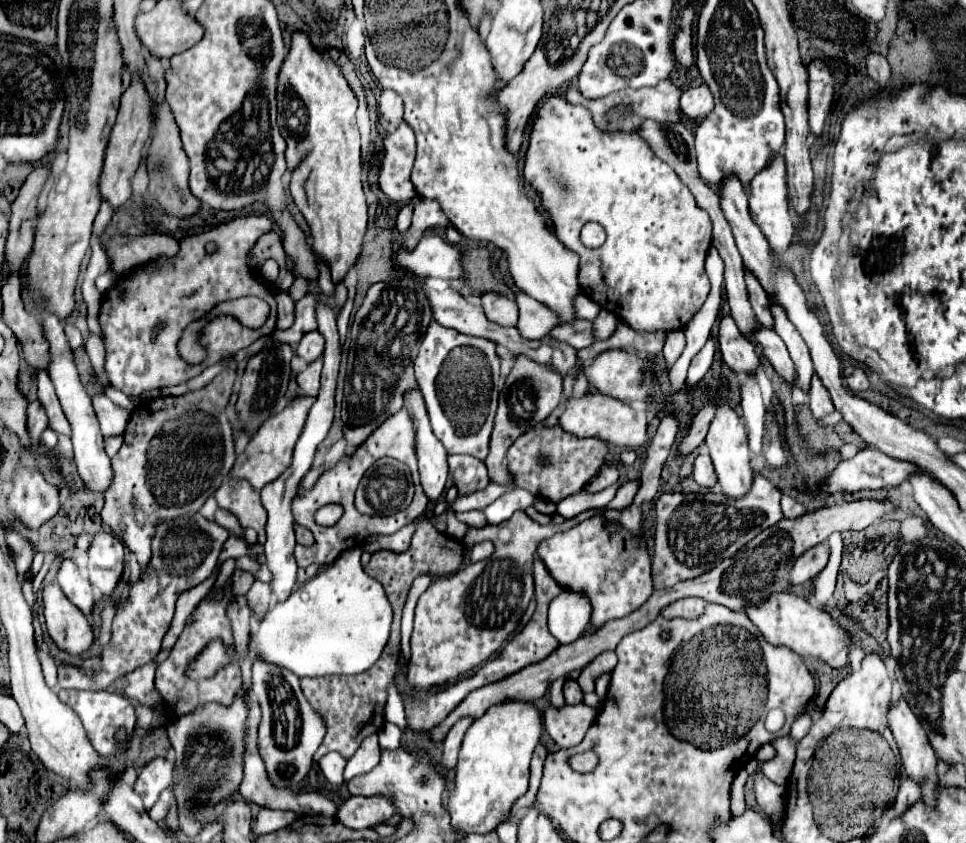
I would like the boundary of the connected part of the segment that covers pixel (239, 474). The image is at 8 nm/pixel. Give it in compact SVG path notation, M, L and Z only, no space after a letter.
M299 397L295 399L293 403L289 403L281 413L269 417L259 429L257 433L251 437L249 445L245 447L245 451L237 457L233 469L231 469L231 477L241 481L249 481L251 487L255 491L261 491L267 483L273 483L291 463L291 455L293 455L293 449L295 449L295 443L305 427L305 419L307 419L307 413L311 409L315 399L309 399L309 397Z

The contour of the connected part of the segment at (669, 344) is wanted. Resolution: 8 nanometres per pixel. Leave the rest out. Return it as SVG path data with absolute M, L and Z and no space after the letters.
M671 331L667 335L665 347L663 347L663 357L667 361L667 369L671 369L671 365L679 359L683 347L685 347L685 335L683 335L683 331Z

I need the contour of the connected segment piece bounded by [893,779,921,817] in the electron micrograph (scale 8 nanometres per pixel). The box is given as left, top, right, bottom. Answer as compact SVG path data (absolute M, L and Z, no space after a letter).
M905 779L899 787L899 793L897 793L897 799L895 799L895 805L893 805L895 817L901 817L907 811L909 805L919 801L919 797L921 797L921 789L911 779Z

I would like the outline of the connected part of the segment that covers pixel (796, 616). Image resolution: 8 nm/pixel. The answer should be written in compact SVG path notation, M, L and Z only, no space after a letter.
M789 591L771 595L769 599L757 603L753 607L745 607L743 613L751 619L753 625L759 627L759 631L765 635L765 639L771 645L789 647L793 653L797 653L801 657L821 657L831 667L847 665L849 651L855 647L855 643L851 641L847 631L843 631L841 625L829 613L823 613L823 611L811 607L803 597L789 593Z

